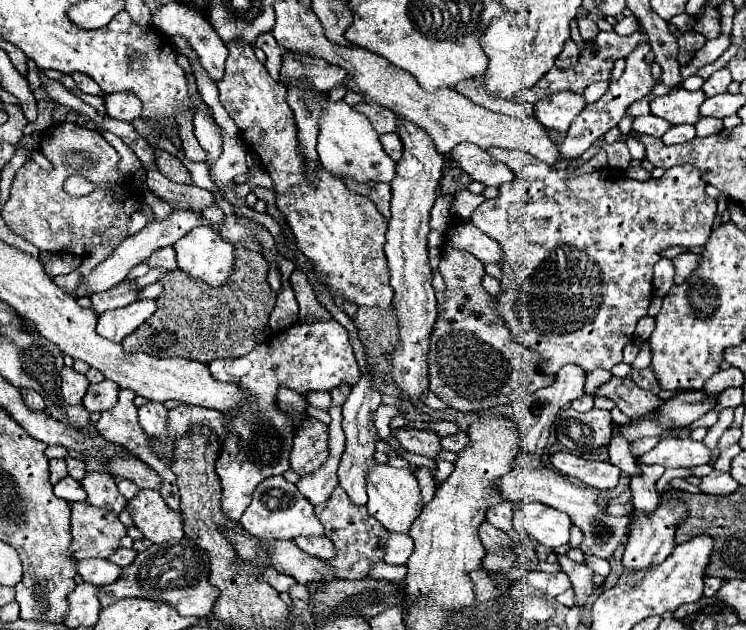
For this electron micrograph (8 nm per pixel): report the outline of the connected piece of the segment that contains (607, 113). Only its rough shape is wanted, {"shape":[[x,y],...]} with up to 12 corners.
{"shape":[[649,42],[625,58],[607,94],[573,120],[563,158],[579,158],[647,98],[657,80]]}

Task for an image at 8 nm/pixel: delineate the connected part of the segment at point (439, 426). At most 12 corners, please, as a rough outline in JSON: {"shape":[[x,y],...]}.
{"shape":[[447,420],[431,422],[431,430],[439,436],[449,436],[459,432],[455,422]]}

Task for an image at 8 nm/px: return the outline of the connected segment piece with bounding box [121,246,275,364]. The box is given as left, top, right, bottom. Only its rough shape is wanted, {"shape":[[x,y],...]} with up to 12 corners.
{"shape":[[243,246],[235,276],[207,286],[159,276],[159,310],[127,354],[209,364],[253,350],[275,294]]}

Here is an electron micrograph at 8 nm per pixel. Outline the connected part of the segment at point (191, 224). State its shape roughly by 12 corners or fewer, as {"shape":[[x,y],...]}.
{"shape":[[173,210],[125,238],[85,282],[117,286],[155,250],[197,228],[199,214]]}

